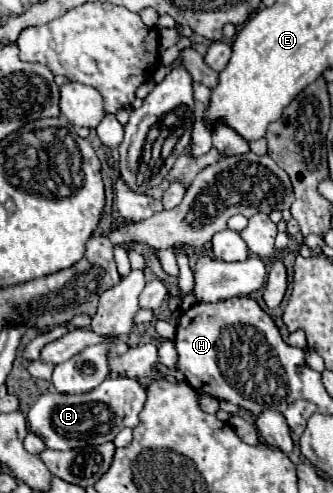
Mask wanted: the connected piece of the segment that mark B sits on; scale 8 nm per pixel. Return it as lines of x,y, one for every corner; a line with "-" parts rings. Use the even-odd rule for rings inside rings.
112,376
106,378
98,388
88,394
60,394
46,392
28,412
30,432
38,434
48,448
72,450
80,446
98,446
112,442
114,436
124,428
138,426
138,414
146,402
146,388
134,378

